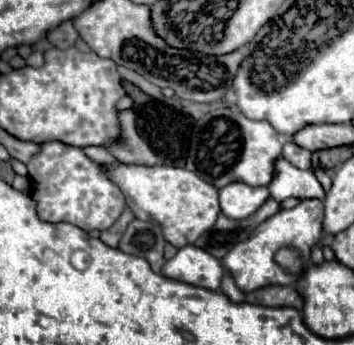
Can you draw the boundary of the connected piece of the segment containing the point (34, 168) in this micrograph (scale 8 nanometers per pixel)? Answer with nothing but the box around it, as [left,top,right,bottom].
[28,142,126,230]

